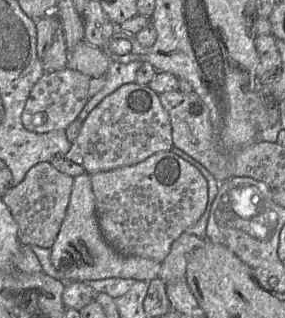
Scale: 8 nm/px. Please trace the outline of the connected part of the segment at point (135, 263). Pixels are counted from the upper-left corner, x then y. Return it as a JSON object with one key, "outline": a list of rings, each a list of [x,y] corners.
{"outline":[[[86,172],[74,178],[65,218],[51,247],[51,263],[64,282],[89,282],[107,278],[151,281],[159,277],[161,270],[160,262],[122,255],[107,243],[99,227],[91,179]]]}

